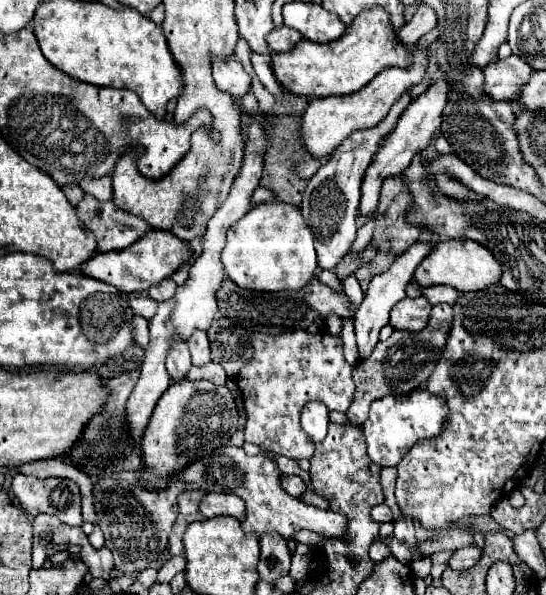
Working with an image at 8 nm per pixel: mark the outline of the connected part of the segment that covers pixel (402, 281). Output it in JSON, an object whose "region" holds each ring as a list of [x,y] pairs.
{"region":[[[421,241],[413,243],[403,255],[399,255],[399,257],[395,259],[395,263],[393,263],[385,273],[379,273],[379,275],[375,275],[375,277],[369,281],[369,289],[367,289],[363,301],[357,305],[355,315],[353,315],[353,317],[355,317],[357,347],[359,347],[359,355],[361,355],[361,357],[369,355],[369,351],[373,351],[373,347],[377,345],[381,327],[385,327],[385,325],[389,323],[389,311],[391,311],[391,307],[393,307],[397,301],[401,301],[401,299],[407,297],[407,295],[405,295],[405,289],[407,289],[407,285],[411,283],[415,269],[421,265],[421,261],[429,255],[429,251],[431,251],[435,245],[437,245],[435,241],[431,241],[431,243],[421,243]]]}

